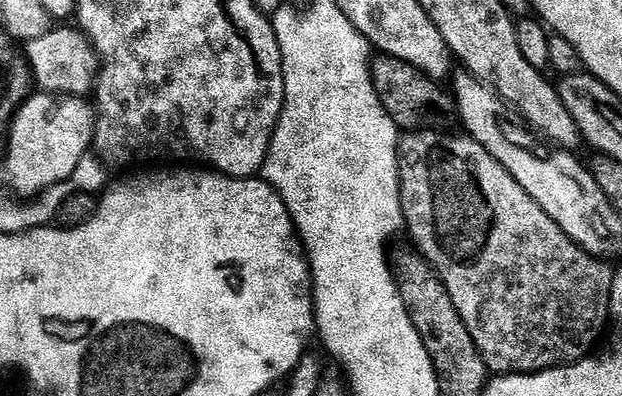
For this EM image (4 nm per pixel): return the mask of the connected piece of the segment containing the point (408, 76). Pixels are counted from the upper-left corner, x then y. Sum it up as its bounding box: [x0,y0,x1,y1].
[370,54,456,130]

